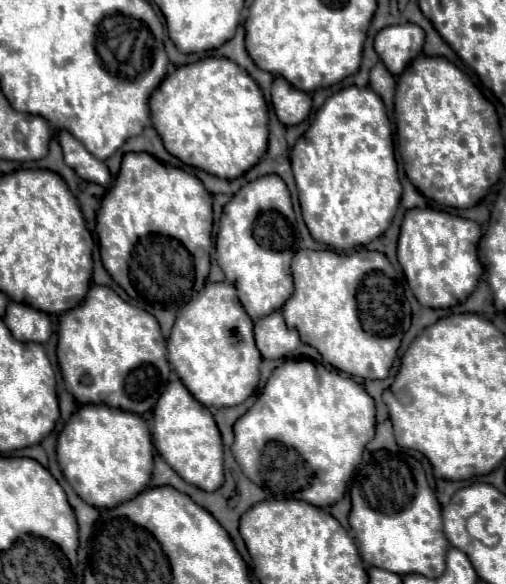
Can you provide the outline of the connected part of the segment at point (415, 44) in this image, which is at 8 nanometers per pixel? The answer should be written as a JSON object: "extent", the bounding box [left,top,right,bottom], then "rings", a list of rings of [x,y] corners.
{"extent":[374,24,424,76],"rings":[[[416,24],[386,26],[374,38],[374,50],[394,76],[398,76],[404,66],[422,52],[422,44],[424,30]]]}

